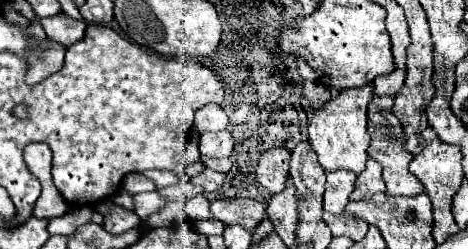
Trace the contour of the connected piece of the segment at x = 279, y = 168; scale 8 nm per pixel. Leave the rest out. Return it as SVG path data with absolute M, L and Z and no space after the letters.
M274 146L270 150L266 150L260 156L258 162L258 170L256 170L256 180L272 194L280 192L286 188L286 180L288 180L288 162L290 162L292 152L288 148L280 148Z

